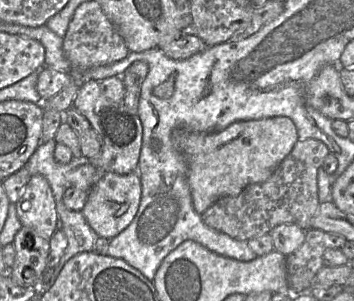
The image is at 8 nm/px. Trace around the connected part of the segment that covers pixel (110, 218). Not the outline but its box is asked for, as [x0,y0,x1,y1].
[82,172,141,239]

